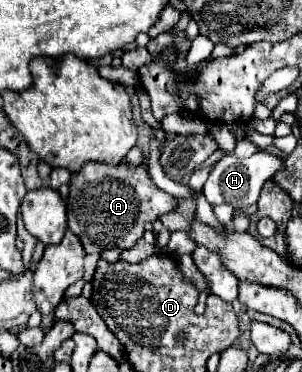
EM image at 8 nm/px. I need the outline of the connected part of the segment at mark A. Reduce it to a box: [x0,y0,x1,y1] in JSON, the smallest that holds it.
[68,163,176,253]

